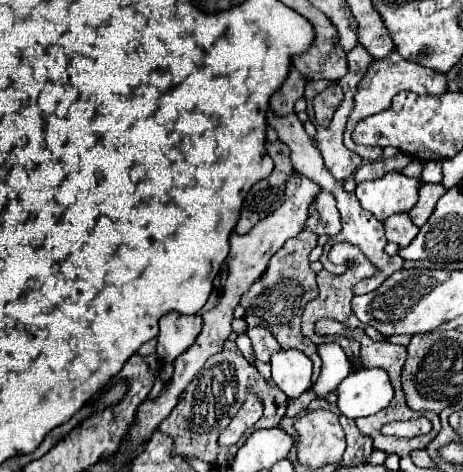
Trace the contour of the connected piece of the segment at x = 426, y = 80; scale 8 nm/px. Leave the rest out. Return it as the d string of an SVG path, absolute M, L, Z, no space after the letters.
M390 53L388 57L384 59L374 59L374 63L368 67L366 75L362 77L362 81L358 83L358 91L354 95L354 109L348 117L348 123L346 123L346 131L344 131L344 145L346 149L358 153L364 161L376 161L382 157L382 149L380 147L364 147L364 145L354 145L352 141L352 131L356 127L356 123L362 119L362 117L368 117L368 115L374 115L378 111L384 111L386 107L390 107L390 101L396 93L400 91L412 91L416 95L440 95L440 93L446 93L446 77L442 73L436 73L428 67L422 67L418 63L412 63L412 61L404 61L398 53Z

